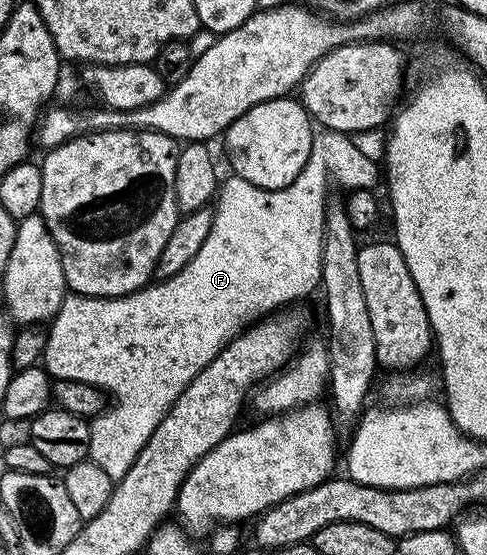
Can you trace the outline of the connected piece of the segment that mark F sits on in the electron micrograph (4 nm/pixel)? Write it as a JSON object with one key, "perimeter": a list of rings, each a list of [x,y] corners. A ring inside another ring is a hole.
{"perimeter":[[[318,130],[313,136],[311,153],[307,157],[307,165],[303,165],[303,173],[299,173],[299,177],[295,177],[295,181],[291,181],[291,185],[287,185],[278,191],[259,189],[255,185],[251,185],[251,181],[243,181],[236,177],[229,177],[226,183],[224,180],[220,184],[219,194],[215,199],[213,224],[211,225],[211,233],[207,233],[207,241],[203,241],[203,245],[199,245],[199,253],[195,253],[195,257],[191,257],[189,264],[183,269],[179,269],[179,273],[175,273],[170,279],[150,282],[140,291],[132,291],[130,295],[120,295],[114,299],[96,299],[94,295],[74,294],[65,298],[63,305],[57,311],[57,316],[47,327],[49,340],[47,341],[43,366],[54,380],[87,381],[95,384],[100,391],[105,392],[106,396],[111,397],[111,402],[106,406],[105,412],[92,420],[93,444],[89,450],[89,459],[95,465],[99,465],[99,469],[103,469],[103,473],[107,473],[107,477],[111,477],[115,481],[119,480],[125,476],[127,469],[131,469],[131,465],[135,465],[135,457],[139,457],[143,445],[147,445],[151,433],[155,433],[159,421],[163,421],[163,417],[169,412],[171,405],[179,397],[179,393],[183,393],[183,389],[187,389],[189,382],[224,349],[229,340],[241,334],[243,329],[248,328],[251,321],[264,316],[266,313],[276,312],[286,305],[296,304],[293,303],[296,299],[303,298],[308,291],[314,290],[316,292],[320,288],[321,262],[323,261],[323,245],[325,244],[325,202],[331,198],[329,178],[333,178],[339,186],[345,187],[346,192],[376,188],[378,186],[376,184],[377,179],[379,183],[378,160],[376,163],[363,148],[356,147],[349,139],[352,138],[344,131]]]}

